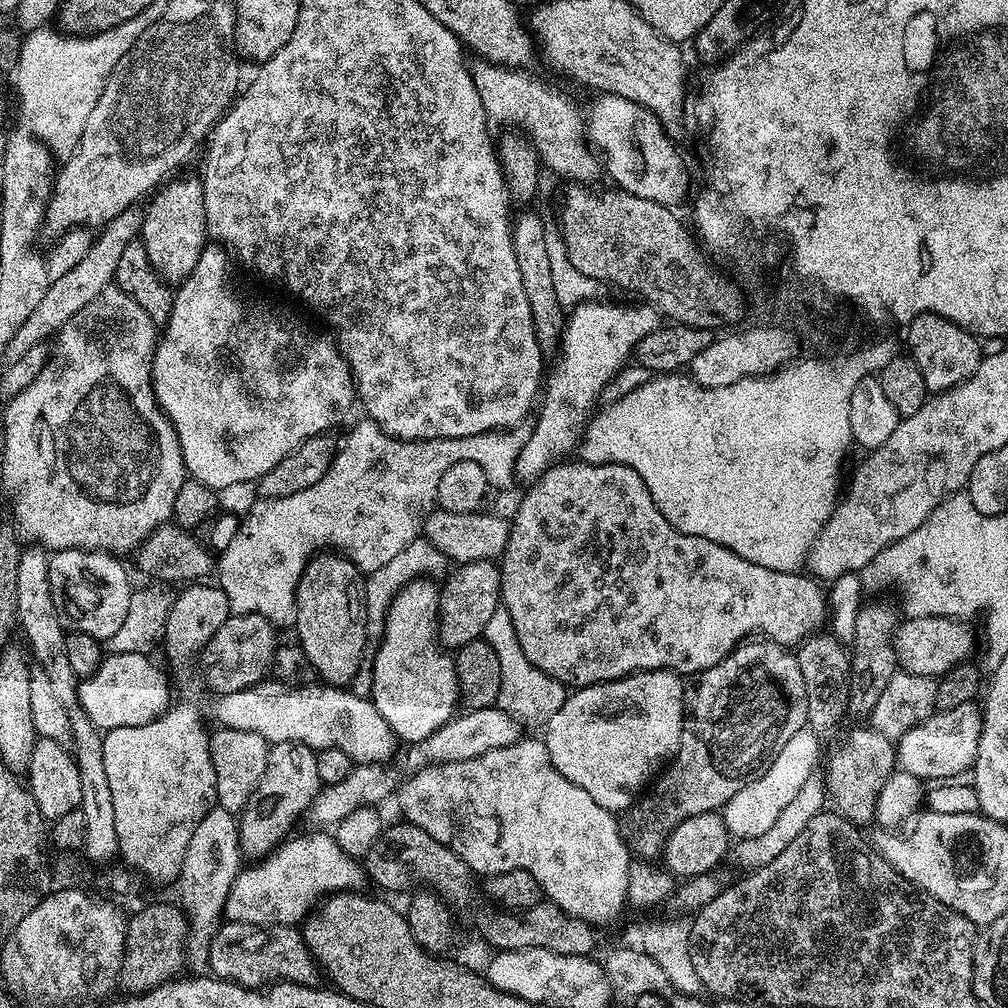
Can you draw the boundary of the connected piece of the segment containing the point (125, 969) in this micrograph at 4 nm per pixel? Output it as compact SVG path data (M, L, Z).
M156 902L140 909L133 917L127 919L127 932L124 939L123 962L120 967L119 987L124 988L127 995L143 995L145 992L158 985L167 983L173 979L177 972L182 958L185 959L187 937L190 929L183 909L175 903Z

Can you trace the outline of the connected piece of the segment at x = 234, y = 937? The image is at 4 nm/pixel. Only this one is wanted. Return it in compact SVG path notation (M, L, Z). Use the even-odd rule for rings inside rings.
M224 922L216 929L208 944L207 971L218 980L230 980L243 988L263 989L277 982L315 985L318 963L312 956L303 935L295 927L273 927L260 940L262 928L258 925L243 926Z

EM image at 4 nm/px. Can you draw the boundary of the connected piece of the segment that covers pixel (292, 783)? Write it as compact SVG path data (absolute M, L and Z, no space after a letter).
M282 742L271 745L261 782L238 816L240 851L245 857L264 858L273 853L293 831L291 828L295 826L296 819L311 809L322 791L316 758L317 753L305 744Z

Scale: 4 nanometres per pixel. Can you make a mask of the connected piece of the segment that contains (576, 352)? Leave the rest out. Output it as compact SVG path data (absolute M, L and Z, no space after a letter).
M585 302L571 309L564 325L560 369L546 380L542 392L540 421L535 421L529 441L522 446L516 463L516 480L535 482L557 463L568 451L579 445L590 413L597 407L600 391L620 372L620 367L635 353L636 348L655 328L661 327L662 317L655 308L644 306L640 312L640 324L632 332L608 332L608 316L620 316L624 308L620 304Z

